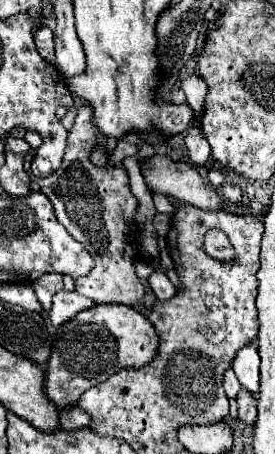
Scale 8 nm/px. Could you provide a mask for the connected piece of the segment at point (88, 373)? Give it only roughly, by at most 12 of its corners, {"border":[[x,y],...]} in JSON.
{"border":[[95,305],[57,329],[45,391],[59,409],[159,337],[127,305]]}

